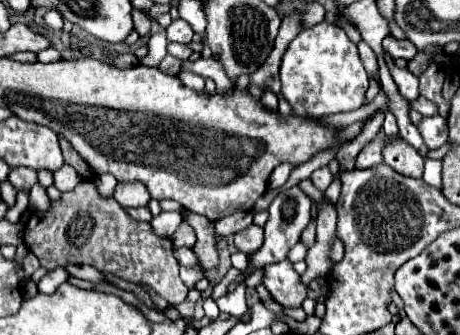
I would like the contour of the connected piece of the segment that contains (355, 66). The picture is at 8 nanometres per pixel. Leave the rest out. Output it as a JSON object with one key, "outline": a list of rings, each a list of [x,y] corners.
{"outline":[[[321,22],[301,30],[287,46],[281,60],[281,96],[291,104],[293,114],[301,118],[319,118],[337,112],[349,112],[363,106],[369,86],[357,46],[347,38],[343,28]]]}

